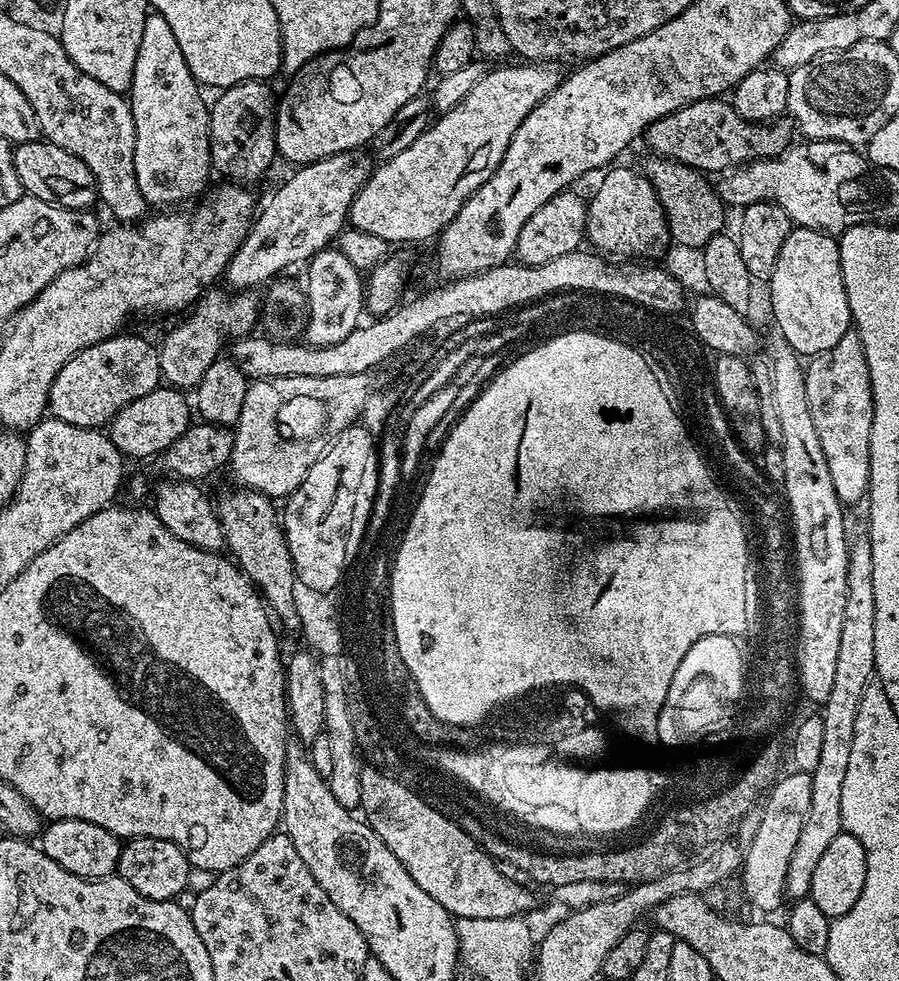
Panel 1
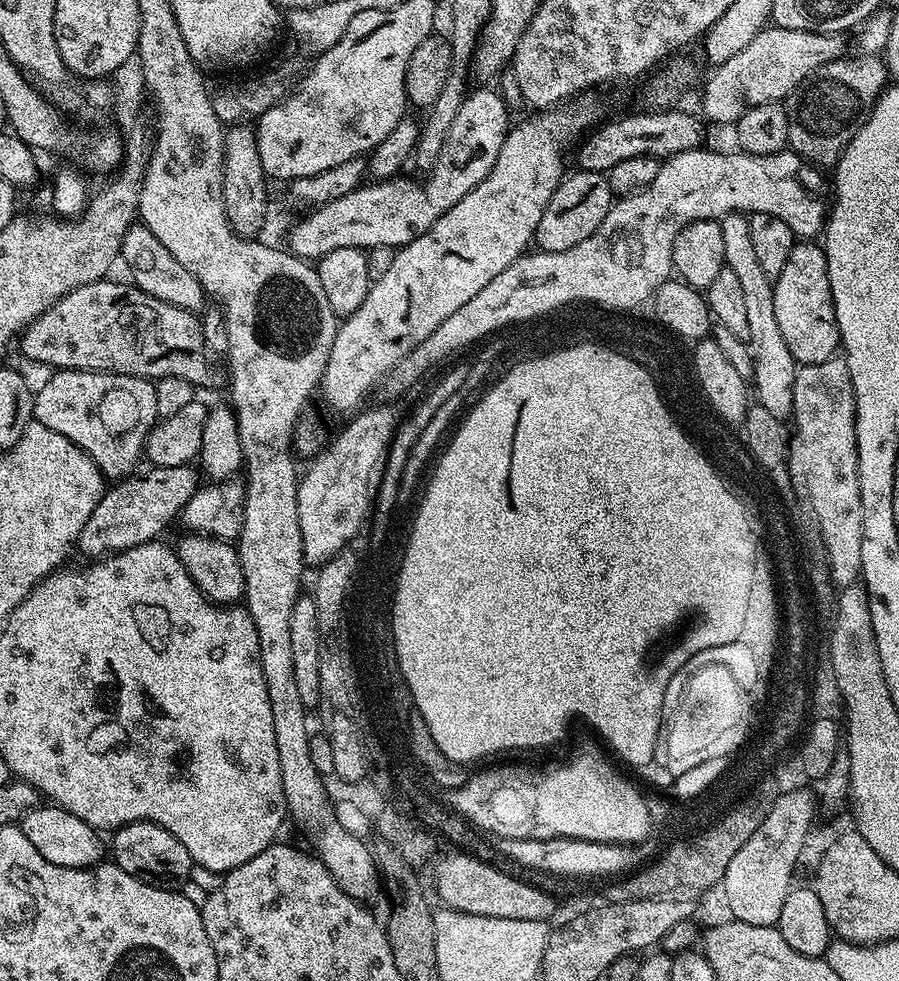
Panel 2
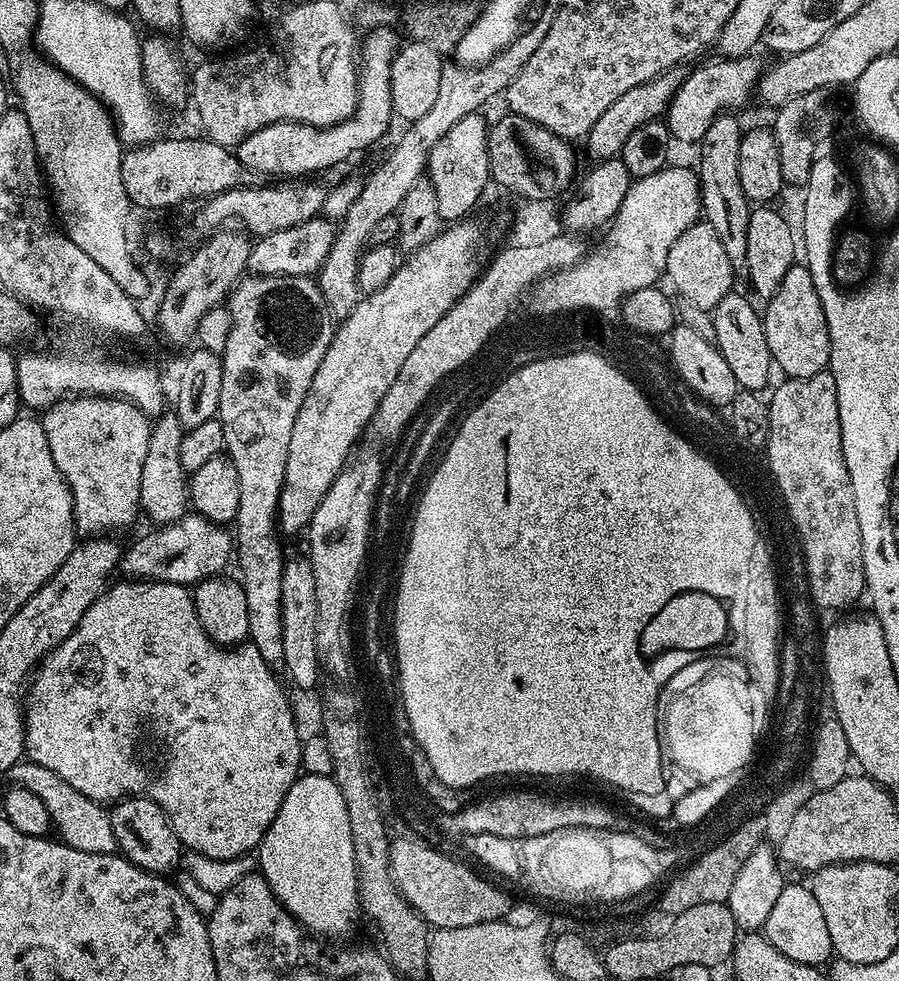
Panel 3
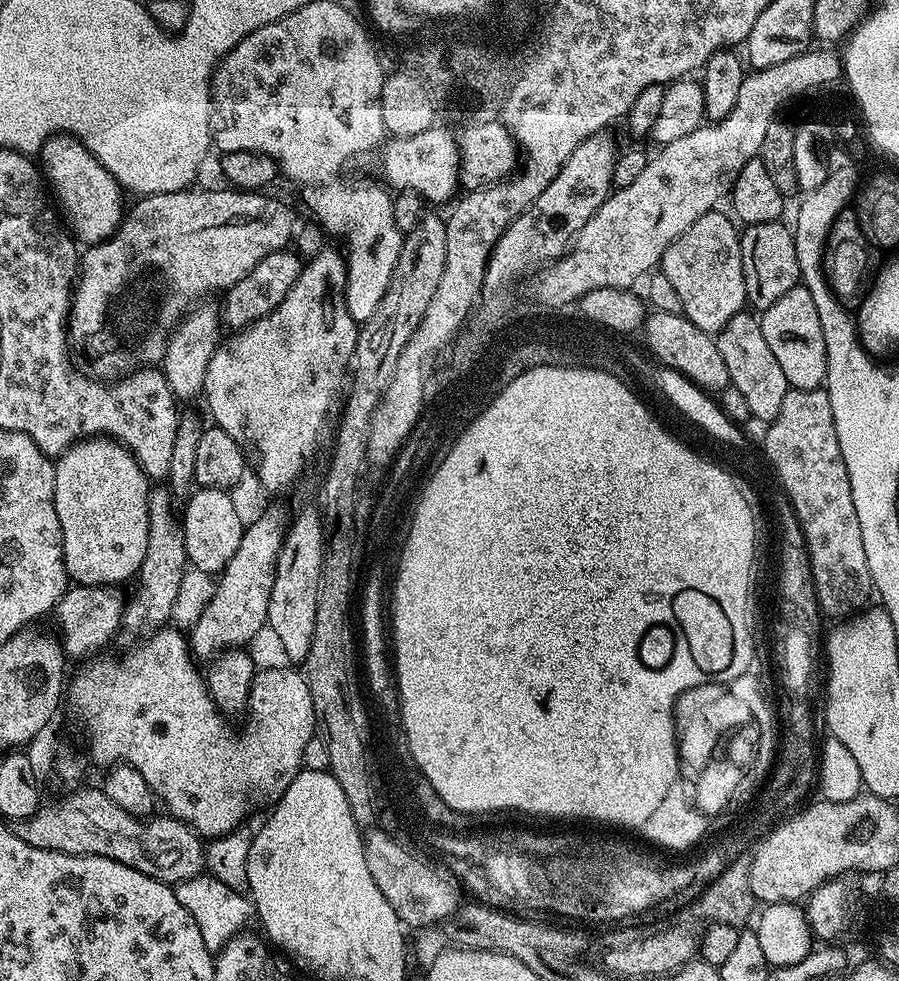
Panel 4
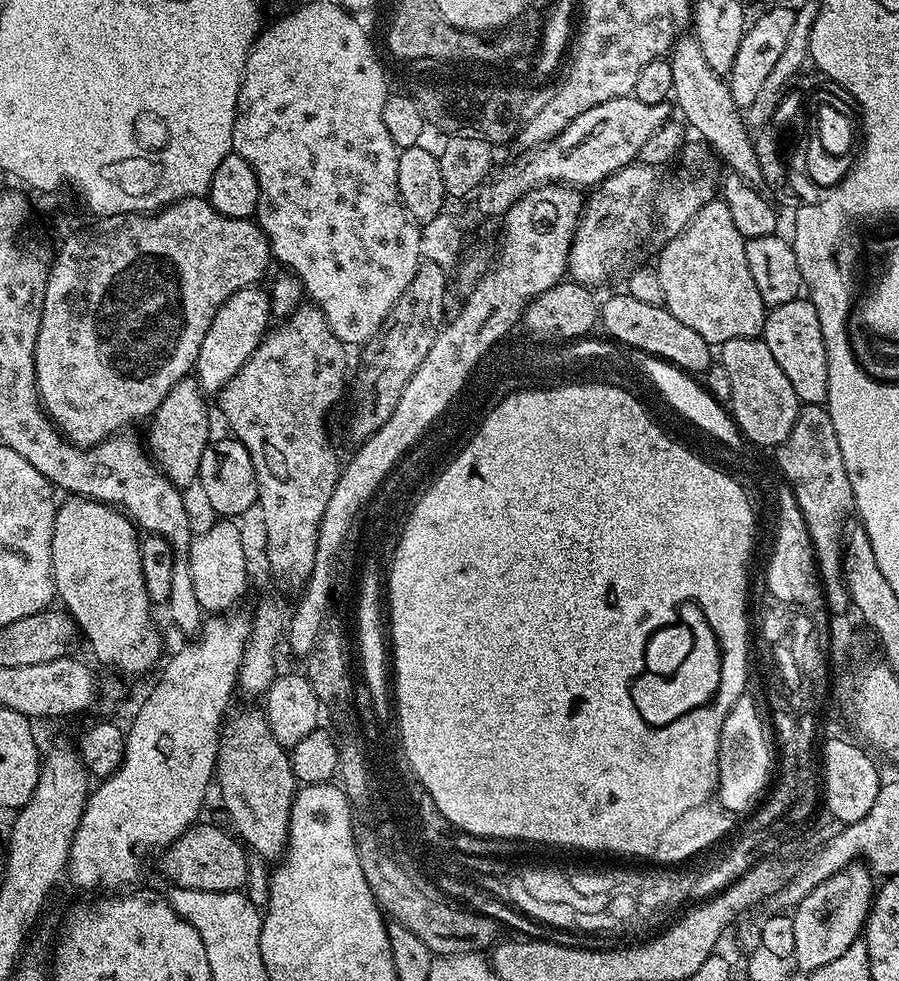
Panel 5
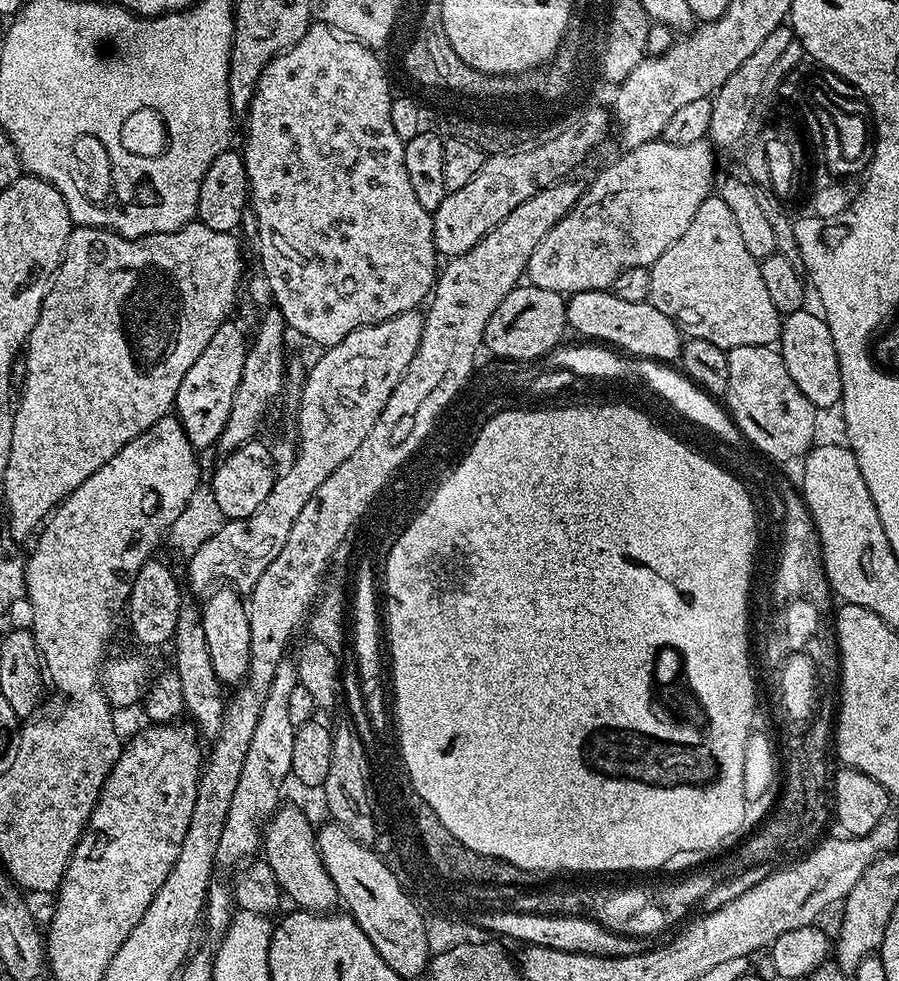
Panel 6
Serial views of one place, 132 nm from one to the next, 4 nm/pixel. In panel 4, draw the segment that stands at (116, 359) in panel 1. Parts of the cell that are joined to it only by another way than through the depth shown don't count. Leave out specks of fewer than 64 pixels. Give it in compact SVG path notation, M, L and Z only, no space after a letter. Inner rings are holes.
M103 434L91 438L77 440L62 453L55 461L56 477L54 478L54 510L58 514L58 526L62 526L62 554L64 565L68 571L68 579L73 585L85 584L86 586L124 586L128 579L131 581L137 575L142 566L142 558L146 558L146 542L150 530L150 518L148 517L148 497L150 495L150 481L148 476L140 468L140 464L132 456L131 452Z

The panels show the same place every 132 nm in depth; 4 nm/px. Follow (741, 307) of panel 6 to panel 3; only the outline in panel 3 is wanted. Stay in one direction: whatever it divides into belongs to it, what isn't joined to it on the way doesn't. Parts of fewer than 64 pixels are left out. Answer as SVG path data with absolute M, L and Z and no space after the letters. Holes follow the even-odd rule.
M706 222L692 224L690 230L686 230L686 234L682 234L674 246L670 246L664 271L667 279L672 279L673 286L684 295L683 299L699 308L711 310L734 288L734 269L730 266L730 258L722 247L718 234L714 234L714 226Z

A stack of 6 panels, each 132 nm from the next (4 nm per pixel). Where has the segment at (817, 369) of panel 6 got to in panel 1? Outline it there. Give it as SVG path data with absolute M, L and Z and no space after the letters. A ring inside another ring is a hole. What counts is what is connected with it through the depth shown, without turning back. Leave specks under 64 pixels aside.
M793 227L786 242L782 242L782 251L778 254L778 262L774 262L774 274L767 288L772 295L775 327L802 358L830 350L830 346L835 346L838 338L853 327L842 278L840 241L835 235Z

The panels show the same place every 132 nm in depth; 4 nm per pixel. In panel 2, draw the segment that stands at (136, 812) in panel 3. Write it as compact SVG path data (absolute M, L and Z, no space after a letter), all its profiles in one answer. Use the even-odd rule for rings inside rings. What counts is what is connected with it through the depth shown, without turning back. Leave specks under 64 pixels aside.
M139 820L115 829L111 836L111 863L126 870L126 874L130 874L150 886L173 890L179 889L191 877L193 863L190 854L186 850L186 846L182 846L182 842L178 842L178 838L174 838L174 834L170 834L170 830L149 820Z

